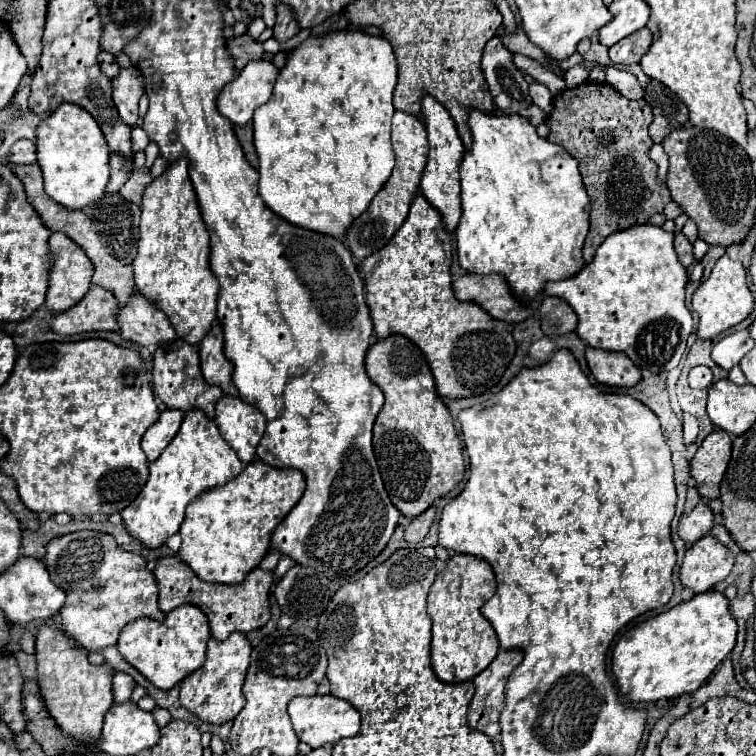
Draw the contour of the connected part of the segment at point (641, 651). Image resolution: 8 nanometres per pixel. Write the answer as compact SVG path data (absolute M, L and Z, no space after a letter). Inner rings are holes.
M718 591L694 595L690 601L628 629L612 649L612 673L618 691L630 703L654 703L692 693L722 659L734 649L738 625L728 609L728 599Z

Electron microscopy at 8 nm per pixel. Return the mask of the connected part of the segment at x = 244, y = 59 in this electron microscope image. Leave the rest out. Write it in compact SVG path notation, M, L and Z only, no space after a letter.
M248 33L240 35L240 37L232 37L226 41L226 47L234 59L234 67L236 71L240 71L248 61L252 59L262 59L264 49L260 47L258 41L254 41Z

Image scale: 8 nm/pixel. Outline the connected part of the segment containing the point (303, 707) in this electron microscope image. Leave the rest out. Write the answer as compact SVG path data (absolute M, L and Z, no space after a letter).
M312 695L312 697L294 697L288 703L288 715L292 727L300 741L308 743L312 749L318 749L326 743L336 743L344 737L354 737L360 731L360 713L354 705L334 695Z

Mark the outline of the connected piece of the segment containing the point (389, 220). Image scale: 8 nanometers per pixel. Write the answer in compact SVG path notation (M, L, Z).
M404 111L394 113L394 119L392 119L392 149L394 149L394 155L396 155L396 167L394 167L390 179L384 183L382 191L378 191L378 195L372 199L370 207L360 217L354 219L352 227L348 227L348 231L344 235L344 245L360 261L364 257L372 255L374 251L382 249L390 241L390 237L404 223L412 197L418 193L420 175L422 175L422 169L424 169L426 157L428 157L428 141L426 141L426 127L416 115L410 115L410 113L404 113Z

